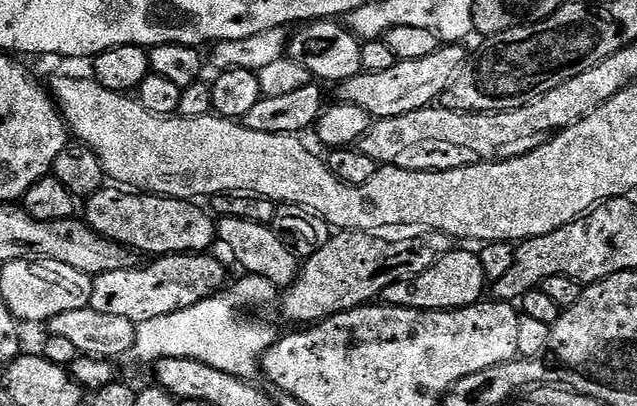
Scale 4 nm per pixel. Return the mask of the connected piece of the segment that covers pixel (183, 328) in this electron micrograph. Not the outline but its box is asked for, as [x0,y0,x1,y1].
[131,273,280,379]

